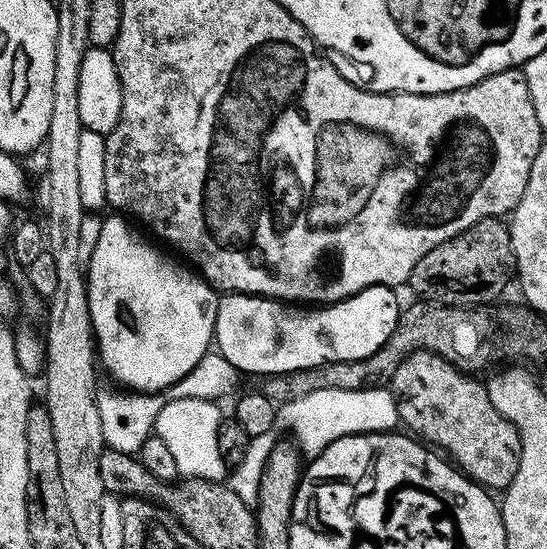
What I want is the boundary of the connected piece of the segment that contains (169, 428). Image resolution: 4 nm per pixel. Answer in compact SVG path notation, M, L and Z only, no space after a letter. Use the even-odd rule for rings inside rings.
M183 398L164 406L159 413L155 436L167 443L182 478L220 482L226 480L227 467L223 463L223 455L219 455L219 427L223 420L219 406L216 400Z

